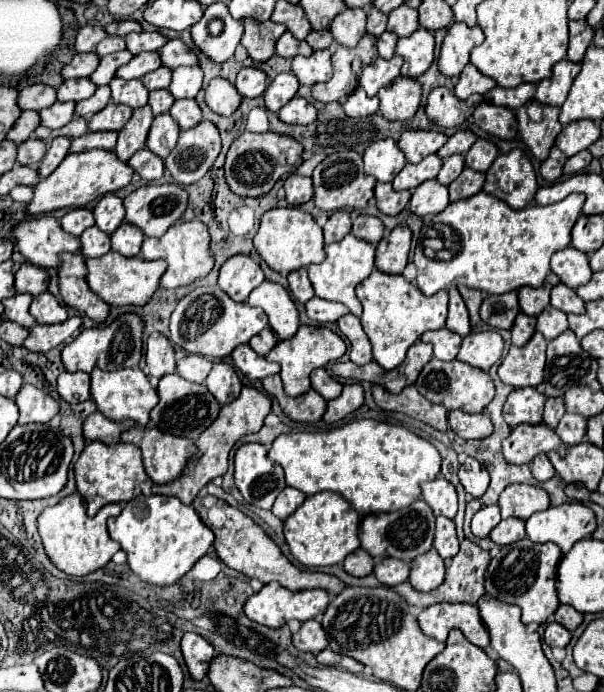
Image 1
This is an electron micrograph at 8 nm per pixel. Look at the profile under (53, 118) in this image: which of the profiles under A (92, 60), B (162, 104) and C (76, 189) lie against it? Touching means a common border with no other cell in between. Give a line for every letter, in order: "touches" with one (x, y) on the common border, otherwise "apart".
A: apart
B: apart
C: apart

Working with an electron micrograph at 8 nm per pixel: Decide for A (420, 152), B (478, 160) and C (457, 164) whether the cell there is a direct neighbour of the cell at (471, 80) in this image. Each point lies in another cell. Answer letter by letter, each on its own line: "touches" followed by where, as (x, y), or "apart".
A: apart
B: apart
C: apart

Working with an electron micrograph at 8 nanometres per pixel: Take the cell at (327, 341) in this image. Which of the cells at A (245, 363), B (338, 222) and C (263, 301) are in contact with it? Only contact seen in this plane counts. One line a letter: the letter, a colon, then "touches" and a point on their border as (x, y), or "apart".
A: touches (274, 361)
B: apart
C: touches (291, 336)

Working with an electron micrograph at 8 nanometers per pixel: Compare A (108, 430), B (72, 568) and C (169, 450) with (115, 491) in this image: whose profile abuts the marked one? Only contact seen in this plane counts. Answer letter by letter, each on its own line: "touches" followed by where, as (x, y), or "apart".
A: touches (103, 442)
B: touches (98, 509)
C: touches (141, 455)

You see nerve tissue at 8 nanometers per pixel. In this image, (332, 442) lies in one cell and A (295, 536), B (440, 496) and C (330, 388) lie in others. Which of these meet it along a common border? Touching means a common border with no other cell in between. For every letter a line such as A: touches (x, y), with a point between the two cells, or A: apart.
A: touches (338, 494)
B: touches (425, 482)
C: apart

